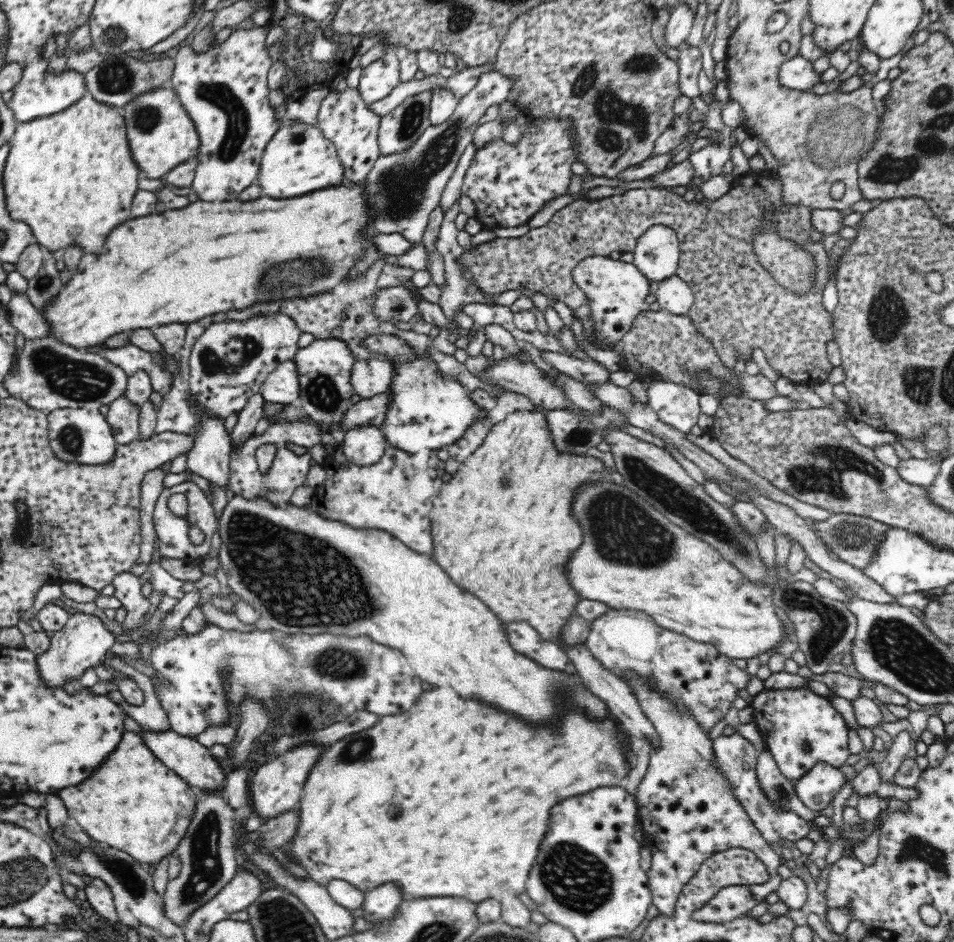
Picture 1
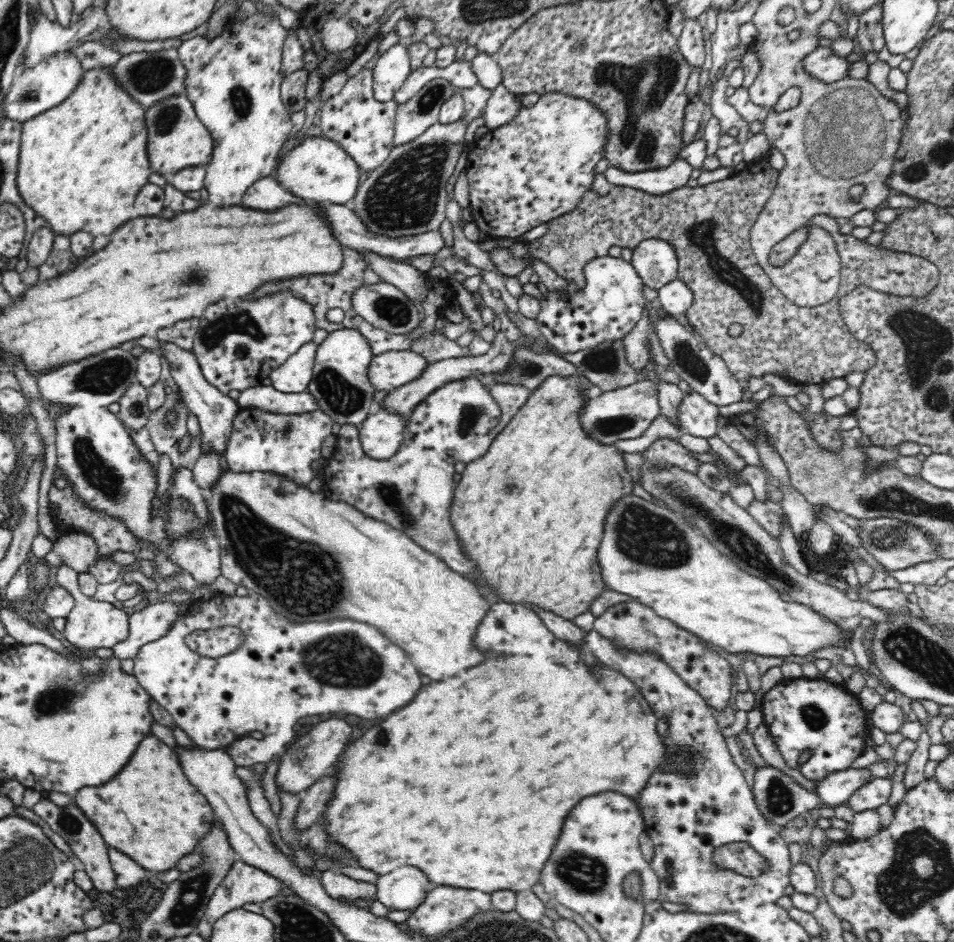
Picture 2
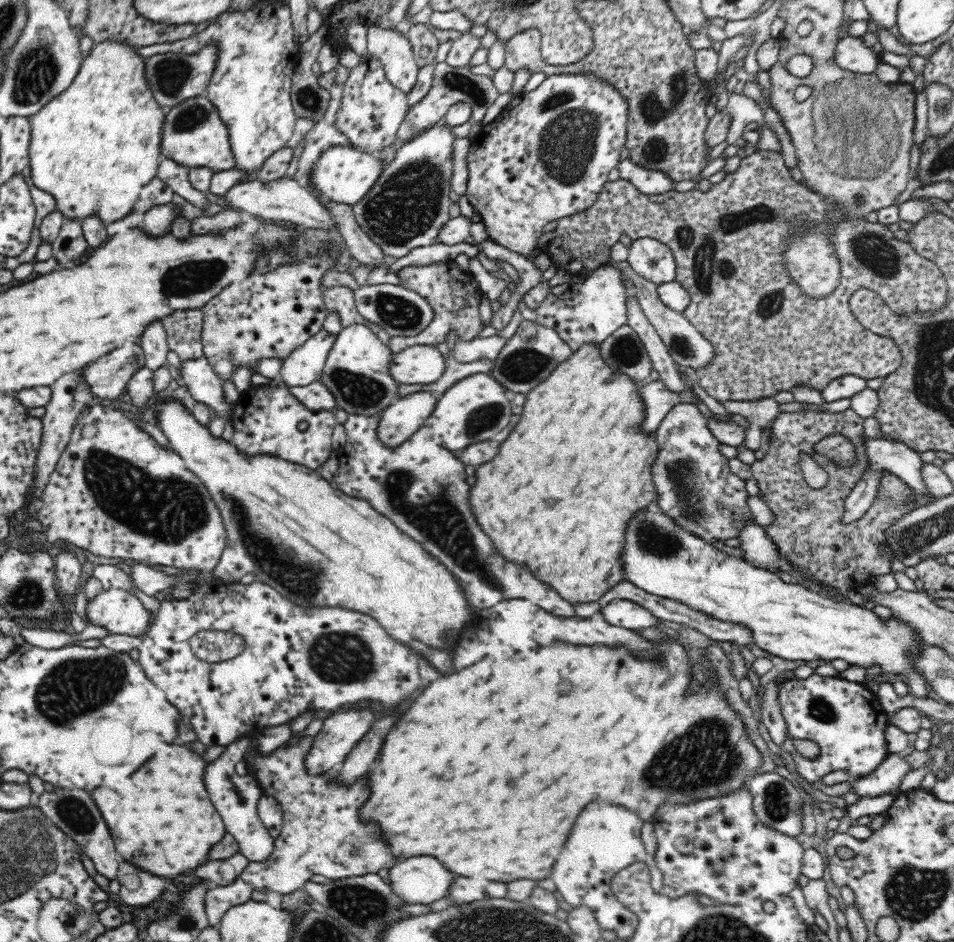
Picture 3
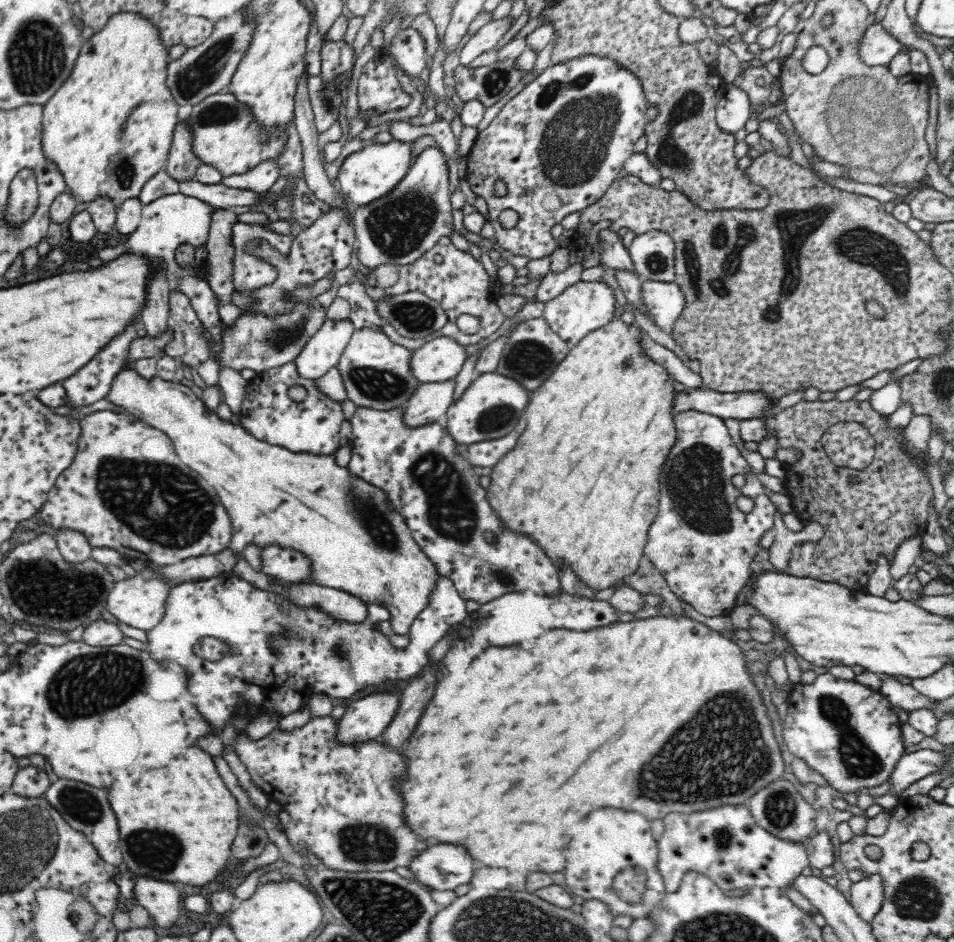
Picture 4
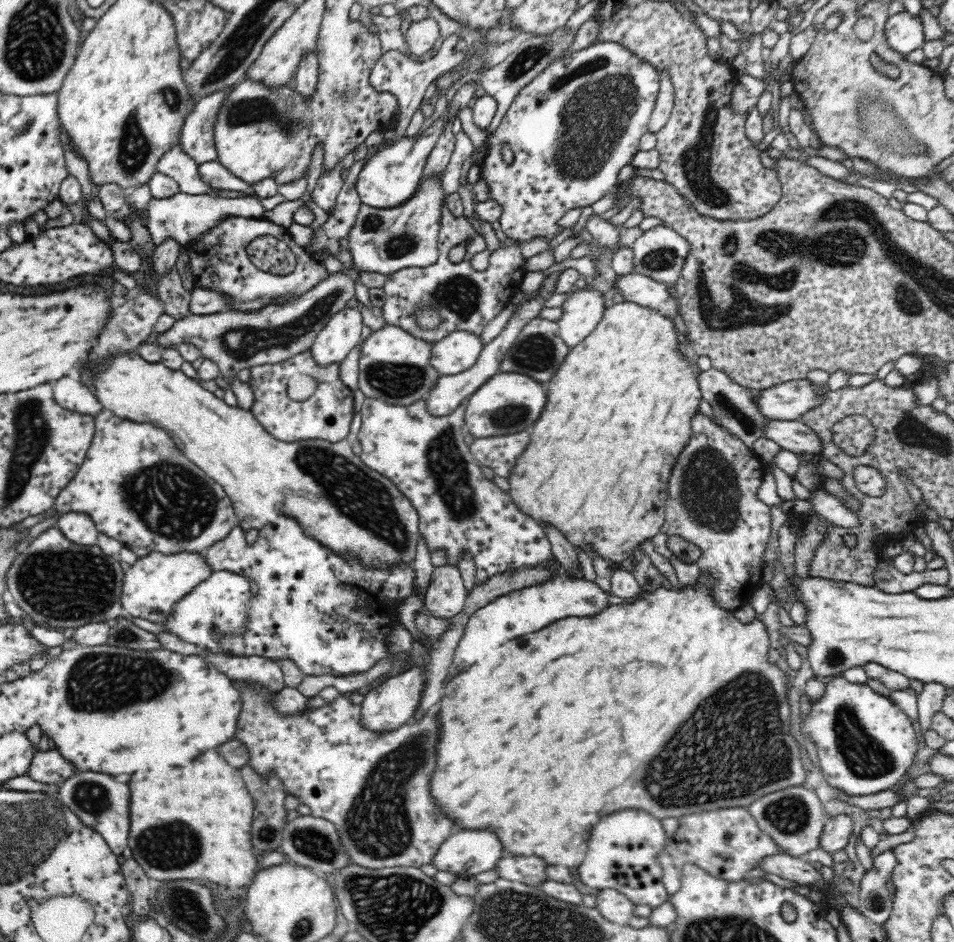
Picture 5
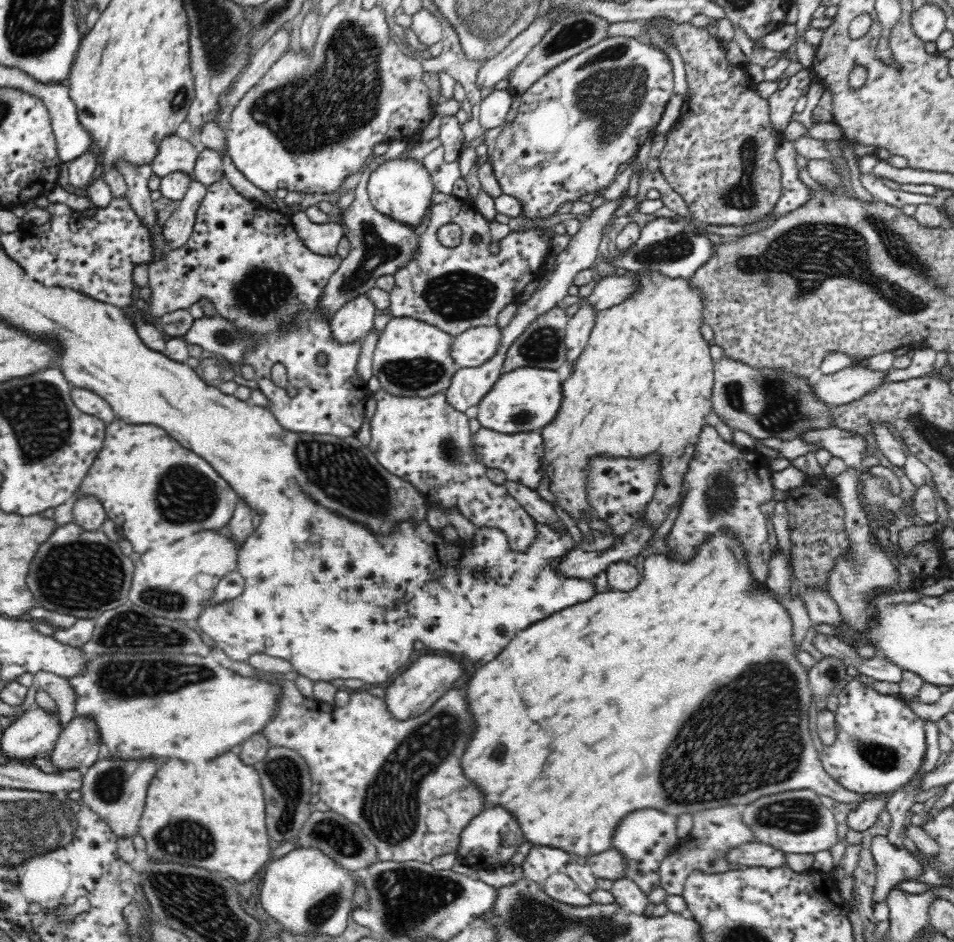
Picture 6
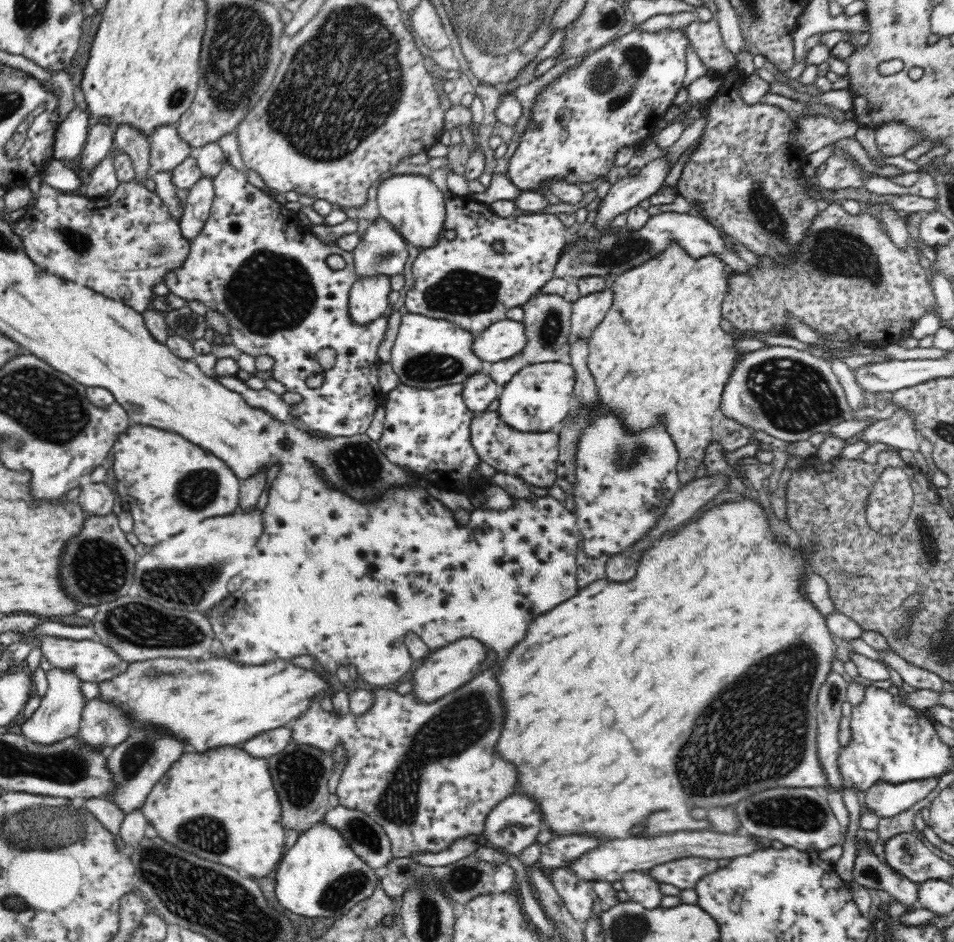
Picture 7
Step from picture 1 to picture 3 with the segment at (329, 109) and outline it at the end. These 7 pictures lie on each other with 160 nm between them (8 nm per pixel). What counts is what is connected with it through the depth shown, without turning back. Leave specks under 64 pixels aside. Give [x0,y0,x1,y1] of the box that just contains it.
[334,56,408,154]

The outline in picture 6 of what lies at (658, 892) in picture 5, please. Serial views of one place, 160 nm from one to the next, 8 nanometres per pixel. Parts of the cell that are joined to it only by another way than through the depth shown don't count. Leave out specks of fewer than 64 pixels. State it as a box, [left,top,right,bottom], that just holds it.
[610,810,679,896]

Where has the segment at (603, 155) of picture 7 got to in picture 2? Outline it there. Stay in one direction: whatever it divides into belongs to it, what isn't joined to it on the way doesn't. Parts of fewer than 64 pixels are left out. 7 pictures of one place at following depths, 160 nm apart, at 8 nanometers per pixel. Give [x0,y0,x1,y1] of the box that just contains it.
[466,93,606,238]

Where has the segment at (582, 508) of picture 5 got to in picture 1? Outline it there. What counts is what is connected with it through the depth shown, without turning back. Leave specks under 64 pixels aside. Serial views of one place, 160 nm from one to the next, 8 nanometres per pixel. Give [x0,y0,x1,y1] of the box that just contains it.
[428,406,610,641]

